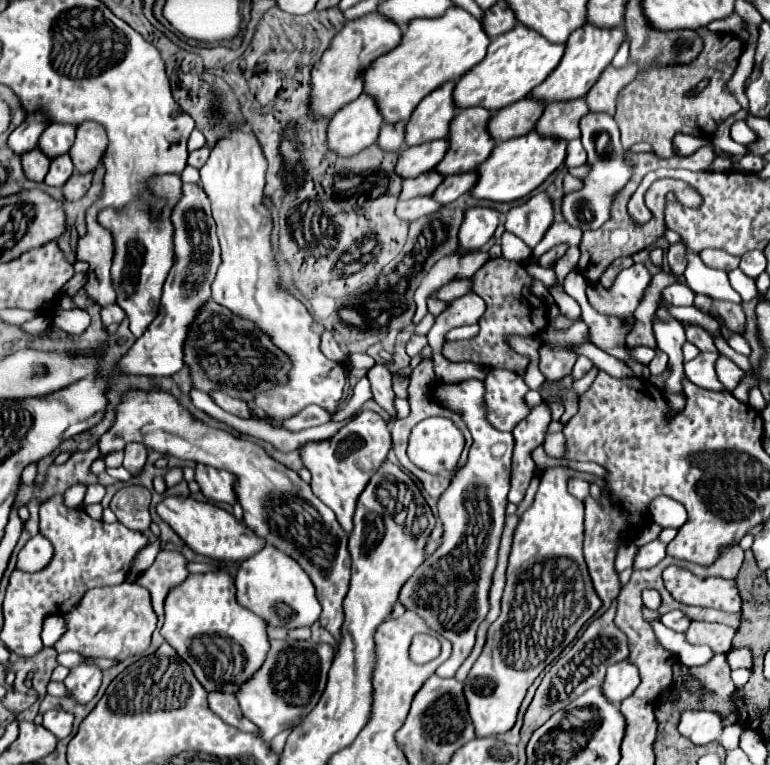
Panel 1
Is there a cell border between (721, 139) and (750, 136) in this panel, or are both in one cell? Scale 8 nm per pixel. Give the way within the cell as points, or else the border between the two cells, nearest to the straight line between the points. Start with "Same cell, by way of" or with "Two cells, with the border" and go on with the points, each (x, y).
Two cells, with the border (745, 121), (738, 121), (732, 125), (731, 137), (734, 141), (736, 141), (736, 143), (739, 143), (740, 145), (744, 145), (750, 148)

